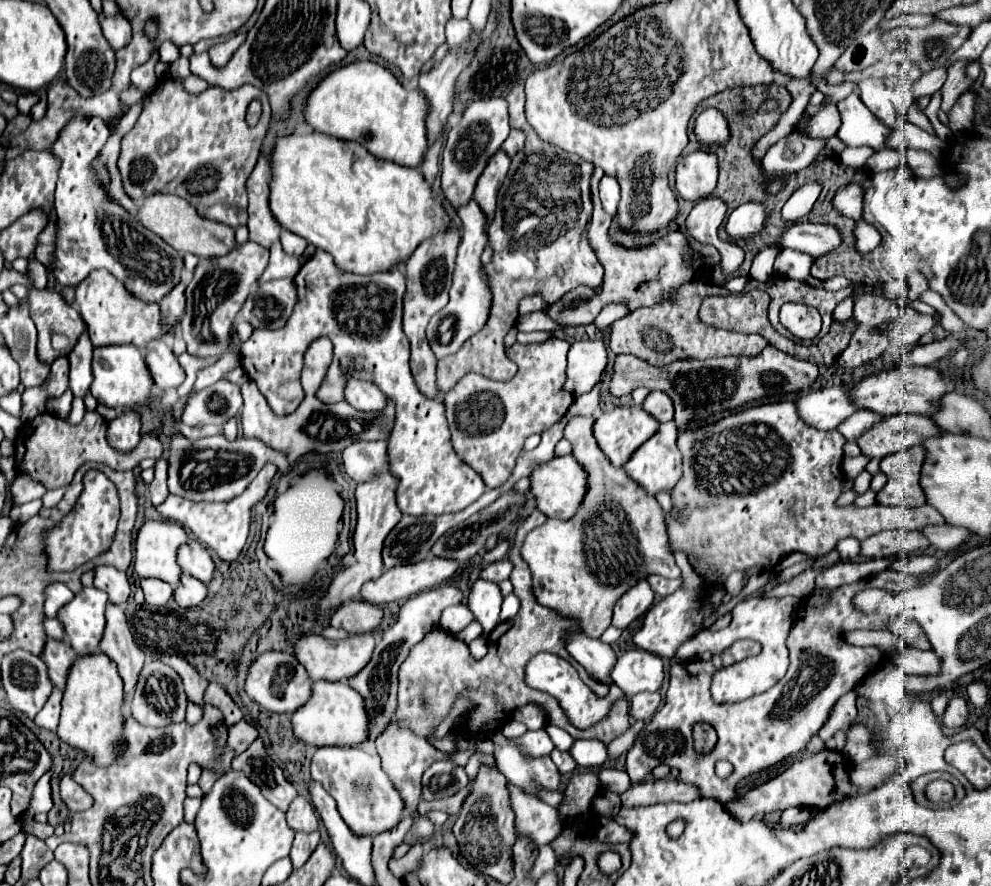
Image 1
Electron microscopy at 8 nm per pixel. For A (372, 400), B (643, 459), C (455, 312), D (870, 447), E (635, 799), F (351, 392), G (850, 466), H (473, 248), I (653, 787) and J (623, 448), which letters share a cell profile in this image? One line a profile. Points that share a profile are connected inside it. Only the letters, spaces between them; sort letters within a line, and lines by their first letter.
A F
B
C H
D
E I
G
J

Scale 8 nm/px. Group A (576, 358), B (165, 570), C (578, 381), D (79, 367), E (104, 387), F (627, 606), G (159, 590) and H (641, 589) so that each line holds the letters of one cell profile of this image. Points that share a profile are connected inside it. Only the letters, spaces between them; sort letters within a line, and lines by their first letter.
A C
B
D
E
F H
G

